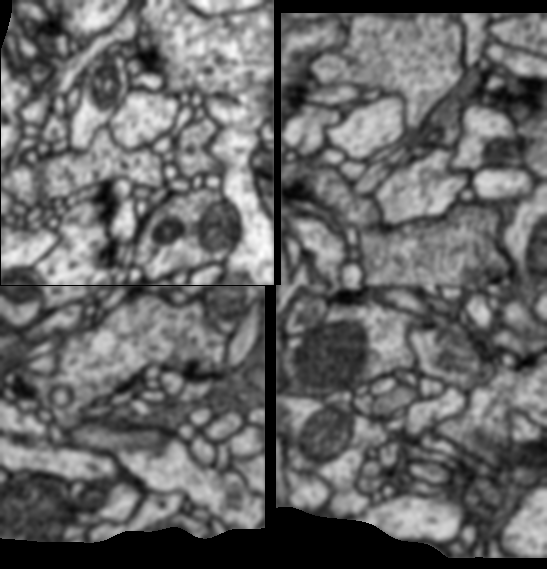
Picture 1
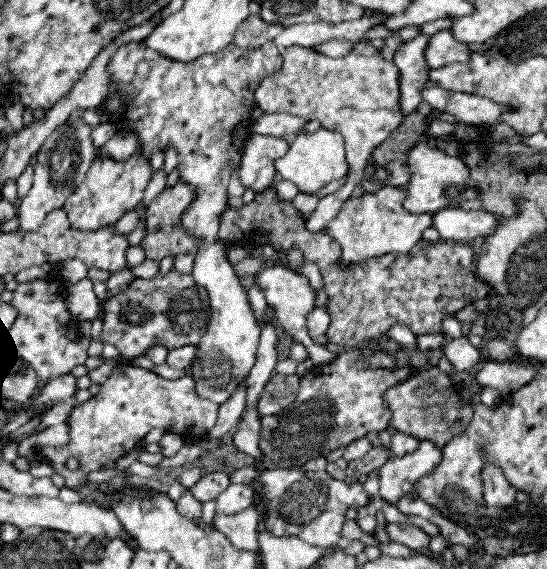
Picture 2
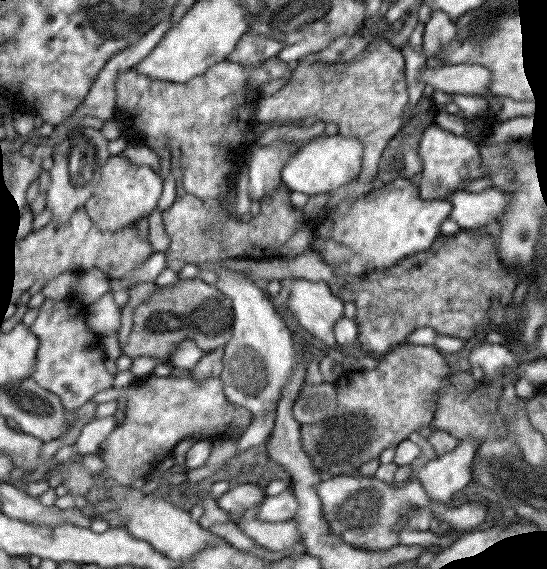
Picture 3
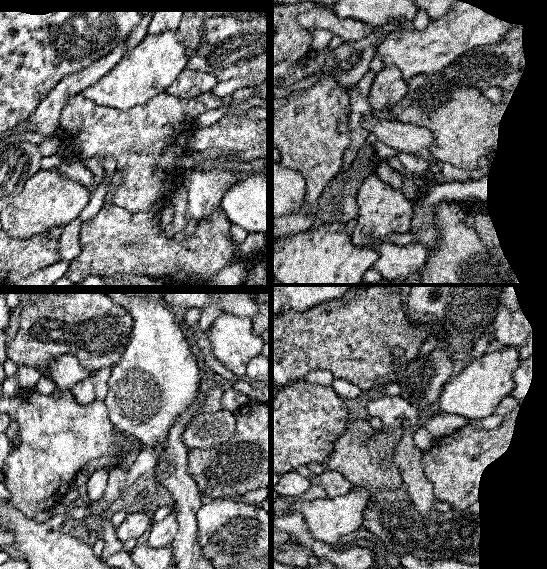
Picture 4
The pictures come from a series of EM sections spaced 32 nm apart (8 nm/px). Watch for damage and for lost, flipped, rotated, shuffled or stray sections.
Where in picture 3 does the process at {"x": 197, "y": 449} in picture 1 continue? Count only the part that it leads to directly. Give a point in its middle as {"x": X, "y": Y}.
{"x": 213, "y": 515}

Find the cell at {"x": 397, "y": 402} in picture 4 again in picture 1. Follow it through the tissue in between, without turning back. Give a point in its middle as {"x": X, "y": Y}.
{"x": 478, "y": 309}

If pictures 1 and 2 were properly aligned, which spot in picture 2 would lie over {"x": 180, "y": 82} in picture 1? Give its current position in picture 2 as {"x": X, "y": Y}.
{"x": 153, "y": 143}

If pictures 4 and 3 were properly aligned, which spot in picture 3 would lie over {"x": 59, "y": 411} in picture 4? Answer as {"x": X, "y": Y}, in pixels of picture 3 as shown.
{"x": 173, "y": 388}

